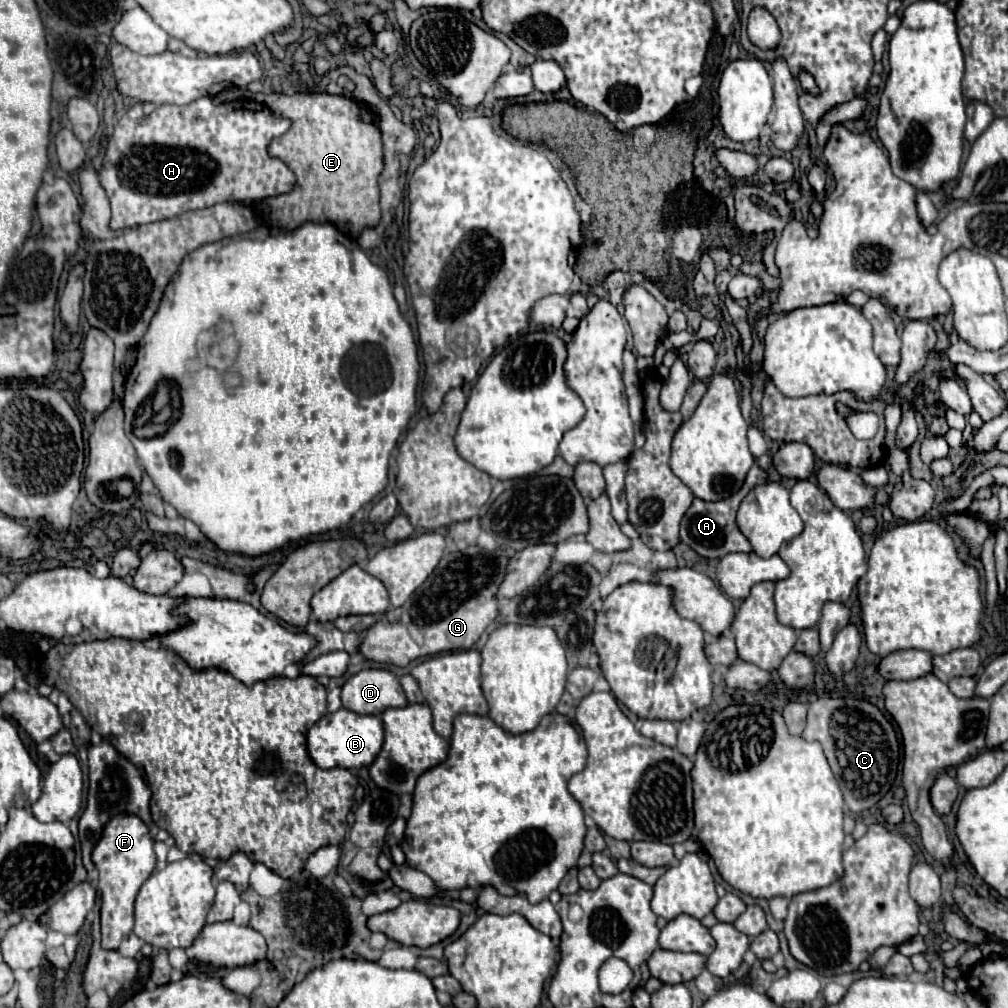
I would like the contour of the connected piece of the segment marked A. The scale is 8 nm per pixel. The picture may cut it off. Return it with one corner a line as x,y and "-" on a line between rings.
742,488
736,496
718,500
718,502
704,502
700,498
694,498
690,508
686,510
682,522
680,522
680,540
688,544
692,550
696,550
704,558
722,558
728,552
752,552
750,542
744,538
744,534
738,530
734,522
734,514
742,498
746,496
748,488

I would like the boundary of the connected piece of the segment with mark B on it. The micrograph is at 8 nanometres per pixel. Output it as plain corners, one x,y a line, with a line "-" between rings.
340,708
334,714
322,716
308,730
308,752
320,768
362,768
370,766
384,742
384,726
378,716
362,716

